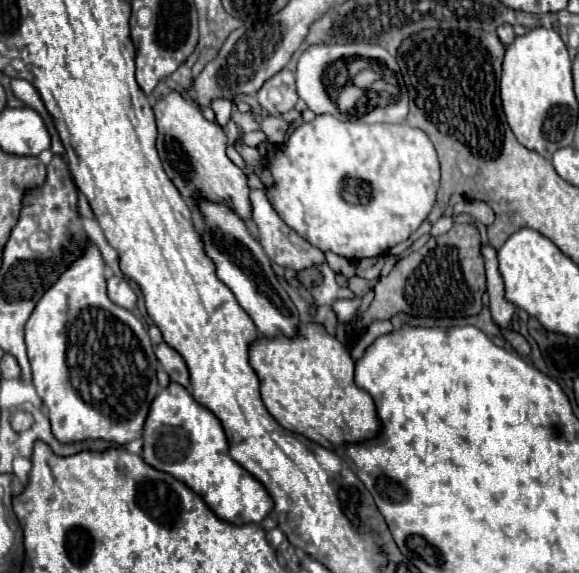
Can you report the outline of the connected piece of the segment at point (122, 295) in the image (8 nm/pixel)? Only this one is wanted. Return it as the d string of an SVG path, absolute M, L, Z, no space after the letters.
M111 276L107 280L107 294L117 306L123 306L127 310L133 310L137 304L137 294L133 292L133 288L129 286L129 282L125 278Z

